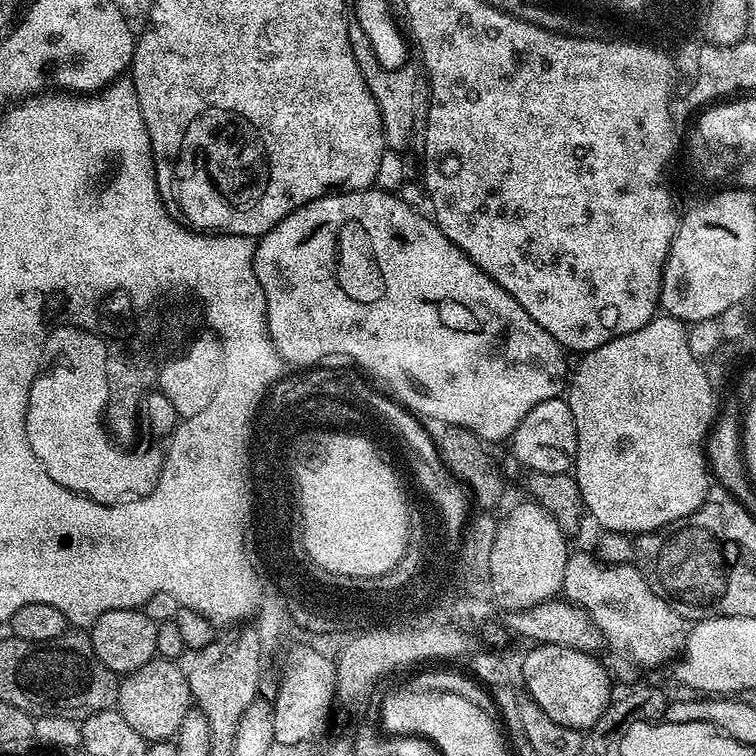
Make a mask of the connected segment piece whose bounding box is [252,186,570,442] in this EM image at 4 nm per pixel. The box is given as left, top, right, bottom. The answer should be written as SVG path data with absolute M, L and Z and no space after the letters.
M373 186L362 192L337 192L330 196L323 196L309 204L303 204L296 208L278 226L274 226L265 236L255 241L252 254L254 274L266 294L266 310L268 311L268 333L272 344L276 348L285 365L297 364L297 369L304 370L309 366L319 365L328 355L340 354L349 358L353 365L365 368L380 384L385 384L387 395L396 403L403 405L409 412L420 418L430 416L442 418L451 424L457 424L463 428L469 428L475 436L485 442L491 440L507 441L512 431L538 406L538 402L557 399L565 391L566 381L569 379L565 349L560 347L522 306L498 282L494 282L485 272L477 271L476 280L468 276L472 268L470 258L442 230L437 226L435 219L423 216L415 212L404 200L399 200L399 195L391 192L381 192Z

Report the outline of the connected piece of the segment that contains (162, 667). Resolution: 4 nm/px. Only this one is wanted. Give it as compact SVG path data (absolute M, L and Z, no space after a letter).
M153 658L134 672L127 673L120 680L120 693L116 699L116 708L130 722L133 730L138 730L142 738L149 742L172 740L182 726L182 718L193 707L188 674L175 660Z

